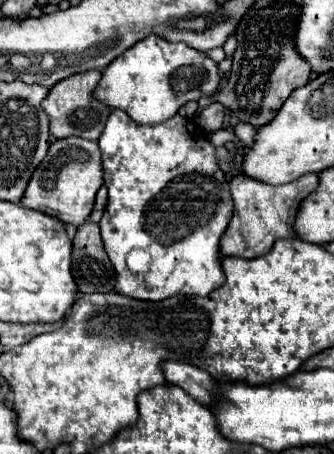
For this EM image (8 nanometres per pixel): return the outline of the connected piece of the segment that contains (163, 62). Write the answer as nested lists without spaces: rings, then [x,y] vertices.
[[[151,34],[133,48],[125,50],[103,70],[95,96],[107,106],[125,110],[139,124],[157,124],[175,116],[187,102],[213,96],[219,90],[219,84],[221,76],[217,62],[213,62],[207,54],[201,54],[187,44],[173,44]]]

